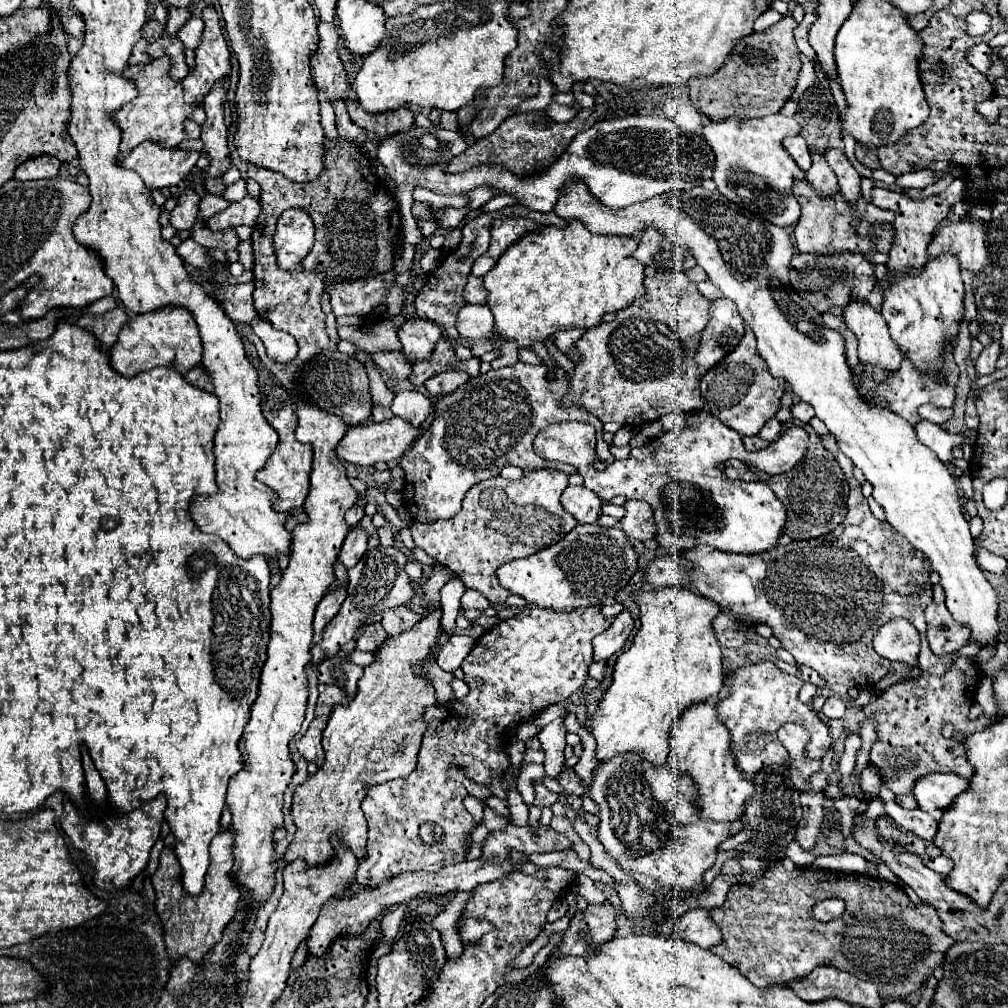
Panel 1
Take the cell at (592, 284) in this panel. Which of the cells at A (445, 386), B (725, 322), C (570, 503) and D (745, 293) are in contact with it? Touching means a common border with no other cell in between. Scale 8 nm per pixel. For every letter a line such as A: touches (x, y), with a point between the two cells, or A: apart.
A: apart
B: apart
C: apart
D: touches (601, 234)

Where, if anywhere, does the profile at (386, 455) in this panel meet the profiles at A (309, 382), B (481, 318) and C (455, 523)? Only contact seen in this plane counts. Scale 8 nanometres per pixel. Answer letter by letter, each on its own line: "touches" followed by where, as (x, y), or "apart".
A: touches (359, 424)
B: apart
C: apart

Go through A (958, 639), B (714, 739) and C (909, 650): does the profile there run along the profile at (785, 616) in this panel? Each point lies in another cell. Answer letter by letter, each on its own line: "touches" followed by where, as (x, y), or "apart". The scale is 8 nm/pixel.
A: touches (926, 621)
B: apart
C: touches (894, 659)

